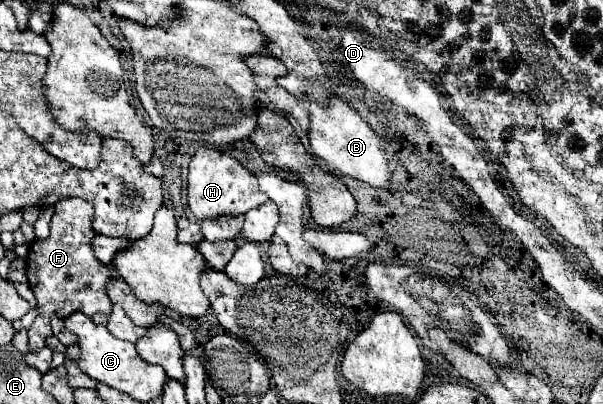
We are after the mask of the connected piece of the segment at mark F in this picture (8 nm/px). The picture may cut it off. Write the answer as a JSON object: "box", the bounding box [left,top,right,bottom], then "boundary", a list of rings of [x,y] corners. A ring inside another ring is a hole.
{"box":[27,197,117,351],"boundary":[[[67,197],[55,203],[55,213],[51,219],[51,235],[47,239],[37,239],[29,245],[27,255],[27,279],[37,299],[37,319],[29,329],[29,351],[39,351],[47,347],[47,337],[51,335],[49,319],[59,315],[59,319],[69,317],[75,311],[85,315],[105,313],[113,309],[111,299],[107,297],[107,285],[117,279],[113,267],[103,265],[93,253],[93,239],[97,237],[91,217],[93,207],[79,197]]]}

